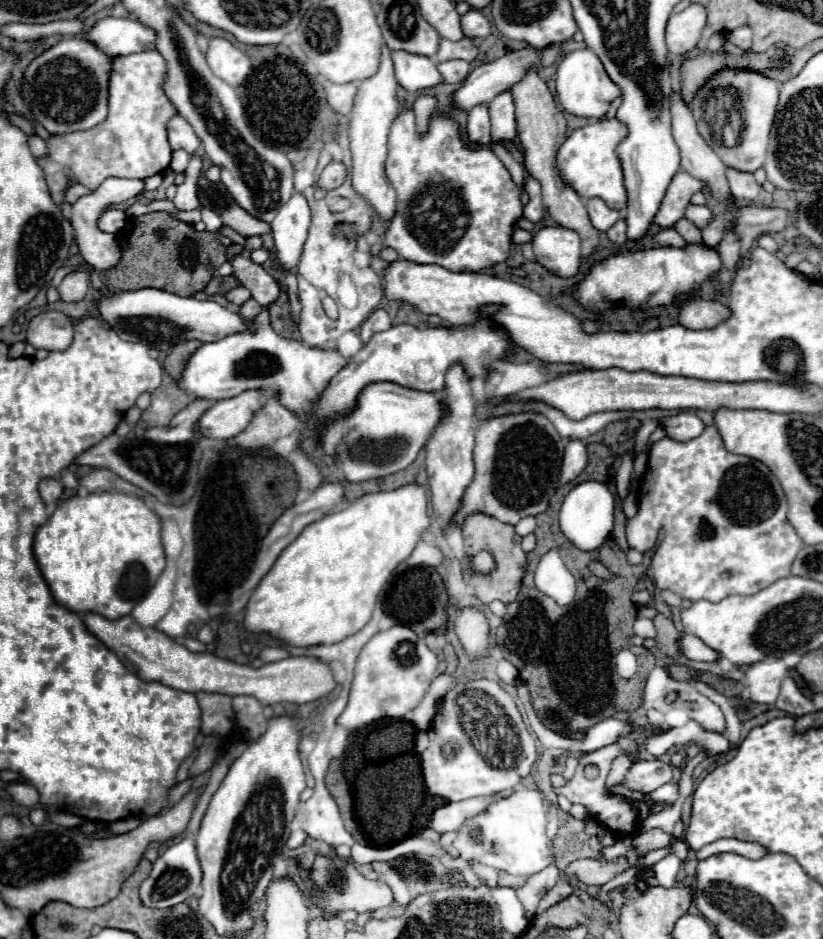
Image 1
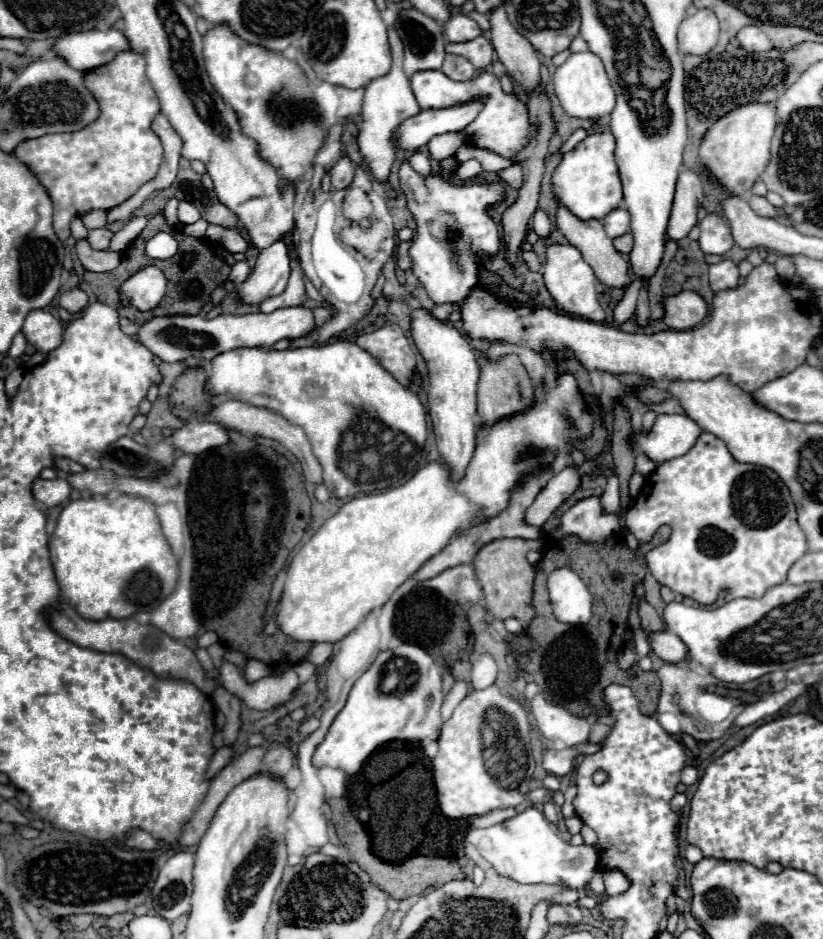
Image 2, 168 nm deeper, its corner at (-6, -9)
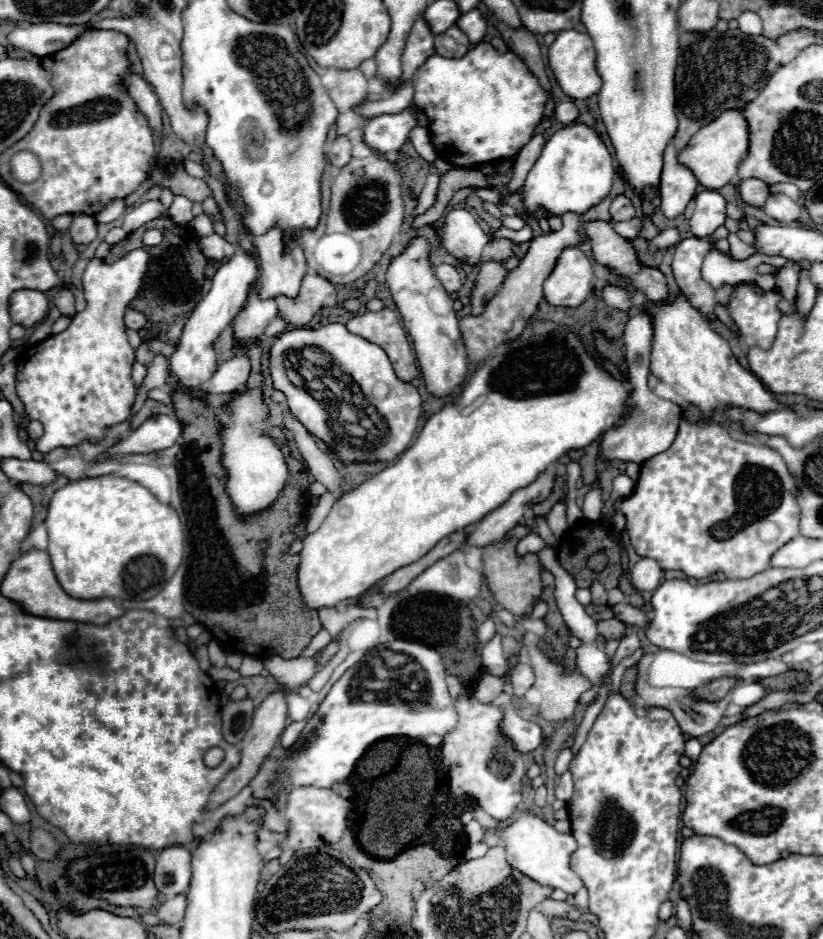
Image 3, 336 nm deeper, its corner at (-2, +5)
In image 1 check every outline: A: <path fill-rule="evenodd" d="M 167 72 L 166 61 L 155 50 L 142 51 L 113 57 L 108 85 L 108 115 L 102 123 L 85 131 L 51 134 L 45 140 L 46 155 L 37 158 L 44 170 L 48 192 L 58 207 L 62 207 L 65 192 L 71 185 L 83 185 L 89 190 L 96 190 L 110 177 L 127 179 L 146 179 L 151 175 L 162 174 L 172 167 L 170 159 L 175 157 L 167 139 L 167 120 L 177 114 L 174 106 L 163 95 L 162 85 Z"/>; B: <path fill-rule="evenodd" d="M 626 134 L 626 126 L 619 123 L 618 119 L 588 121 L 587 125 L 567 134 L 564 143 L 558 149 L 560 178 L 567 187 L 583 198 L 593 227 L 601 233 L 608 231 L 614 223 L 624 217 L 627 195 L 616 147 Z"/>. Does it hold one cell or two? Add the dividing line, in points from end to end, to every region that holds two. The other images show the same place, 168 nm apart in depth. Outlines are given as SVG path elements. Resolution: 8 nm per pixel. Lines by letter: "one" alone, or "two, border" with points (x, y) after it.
A: one
B: two, border (584, 201), (587, 198), (598, 196), (610, 207), (623, 211)

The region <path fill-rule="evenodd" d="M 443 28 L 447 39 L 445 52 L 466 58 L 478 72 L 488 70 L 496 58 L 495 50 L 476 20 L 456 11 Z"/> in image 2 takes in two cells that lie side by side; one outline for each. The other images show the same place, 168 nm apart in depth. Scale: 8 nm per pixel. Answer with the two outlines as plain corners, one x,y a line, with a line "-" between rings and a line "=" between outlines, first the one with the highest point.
456,11
455,15
443,25
445,39
453,43
469,42
484,33
480,26
467,16
467,13
=
486,34
478,36
469,42
453,43
447,41
445,52
466,58
478,72
488,70
489,65
496,58
493,44

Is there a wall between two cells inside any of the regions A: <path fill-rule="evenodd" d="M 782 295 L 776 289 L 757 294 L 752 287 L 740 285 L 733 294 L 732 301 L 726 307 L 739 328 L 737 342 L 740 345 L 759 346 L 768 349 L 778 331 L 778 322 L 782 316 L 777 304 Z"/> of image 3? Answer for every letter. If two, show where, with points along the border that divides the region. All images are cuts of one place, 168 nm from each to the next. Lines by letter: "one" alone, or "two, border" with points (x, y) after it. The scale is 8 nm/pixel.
A: one

